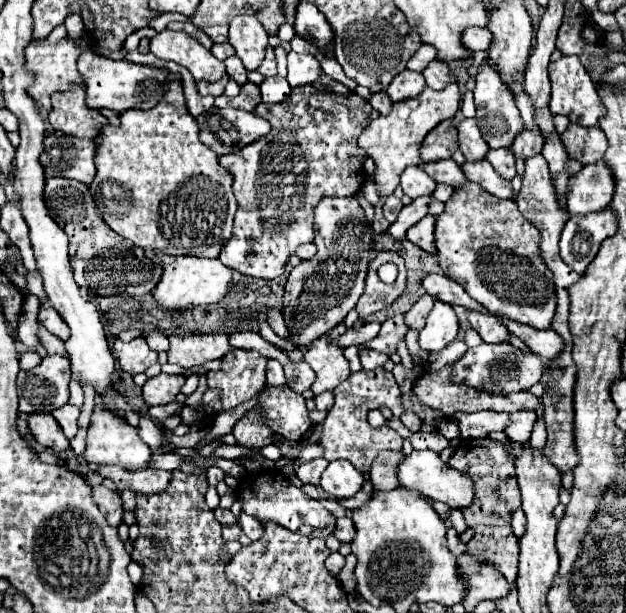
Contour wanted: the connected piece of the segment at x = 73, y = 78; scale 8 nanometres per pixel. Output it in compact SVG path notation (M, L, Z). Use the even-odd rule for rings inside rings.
M63 38L63 40L55 42L55 44L47 44L45 40L33 40L27 46L27 50L25 50L27 68L35 72L35 82L29 88L29 96L37 102L39 108L43 108L47 112L51 110L51 92L69 90L69 86L73 86L73 84L83 86L83 78L77 72L77 58L79 56L81 56L81 48L71 38Z

